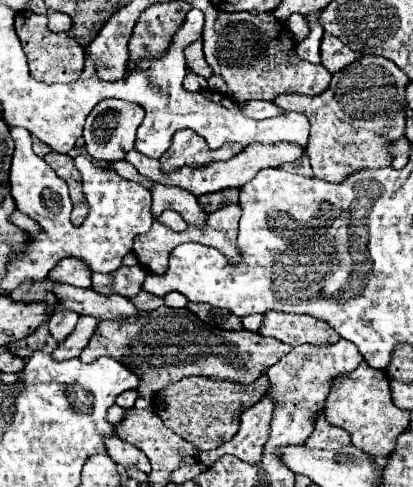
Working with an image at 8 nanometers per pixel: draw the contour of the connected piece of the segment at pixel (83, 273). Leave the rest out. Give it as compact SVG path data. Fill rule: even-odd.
M61 259L53 271L49 271L47 279L55 283L69 283L75 287L91 287L91 273L81 259Z

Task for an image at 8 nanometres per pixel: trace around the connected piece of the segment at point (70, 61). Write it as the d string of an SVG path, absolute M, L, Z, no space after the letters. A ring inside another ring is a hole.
M33 11L17 13L15 31L17 31L17 37L21 39L33 79L51 85L51 83L71 83L77 77L81 77L83 65L85 65L85 49L69 31L63 31L63 33L49 31L47 17Z

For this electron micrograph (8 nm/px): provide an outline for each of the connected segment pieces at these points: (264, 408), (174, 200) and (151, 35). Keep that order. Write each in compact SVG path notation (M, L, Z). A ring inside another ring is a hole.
M265 395L259 403L255 403L241 415L241 427L237 435L223 447L217 447L215 451L201 451L199 461L211 467L219 457L235 455L241 461L257 463L263 453L263 443L269 435L269 423L273 417L273 409L275 409L275 403L271 403L269 395Z
M153 181L151 195L153 195L153 209L151 209L153 217L157 217L165 209L173 209L189 225L201 225L201 223L205 223L205 211L201 209L201 205L197 203L197 199L189 191L183 191L179 187L163 185L163 183Z
M157 3L141 13L133 35L129 39L129 67L143 57L155 57L169 47L169 39L183 23L189 7L187 3Z

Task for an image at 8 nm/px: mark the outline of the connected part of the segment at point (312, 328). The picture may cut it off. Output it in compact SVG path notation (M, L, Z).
M277 311L265 313L265 323L259 333L265 337L275 337L291 347L301 343L325 345L339 339L337 331L325 321L319 321L311 315L289 315Z

